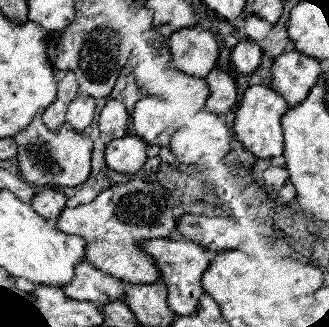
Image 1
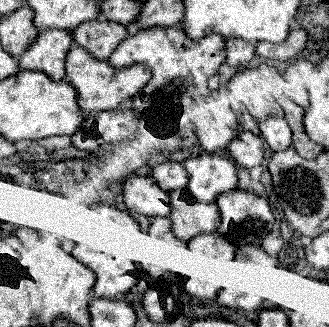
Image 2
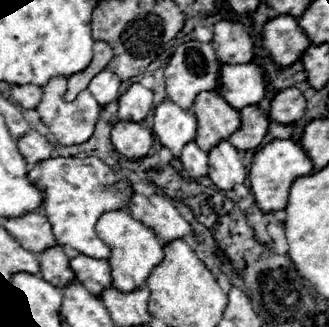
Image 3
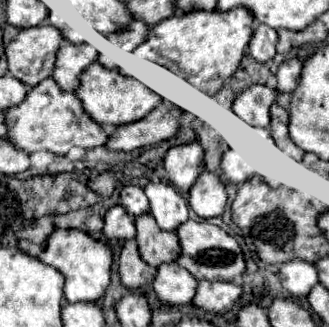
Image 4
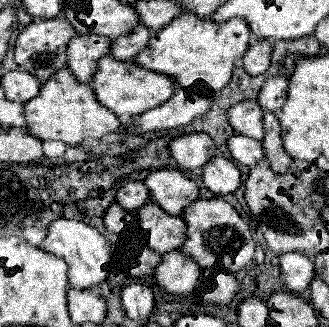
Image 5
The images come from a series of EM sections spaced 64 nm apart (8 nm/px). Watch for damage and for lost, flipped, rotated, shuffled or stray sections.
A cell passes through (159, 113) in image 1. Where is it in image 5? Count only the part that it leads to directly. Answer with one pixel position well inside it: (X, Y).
(173, 190)

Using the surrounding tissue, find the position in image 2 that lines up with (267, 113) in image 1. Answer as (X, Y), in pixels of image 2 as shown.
(112, 273)

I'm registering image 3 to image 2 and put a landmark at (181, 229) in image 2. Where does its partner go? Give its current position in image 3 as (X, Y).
(229, 117)

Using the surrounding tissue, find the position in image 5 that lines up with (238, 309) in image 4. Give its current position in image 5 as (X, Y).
(244, 301)

